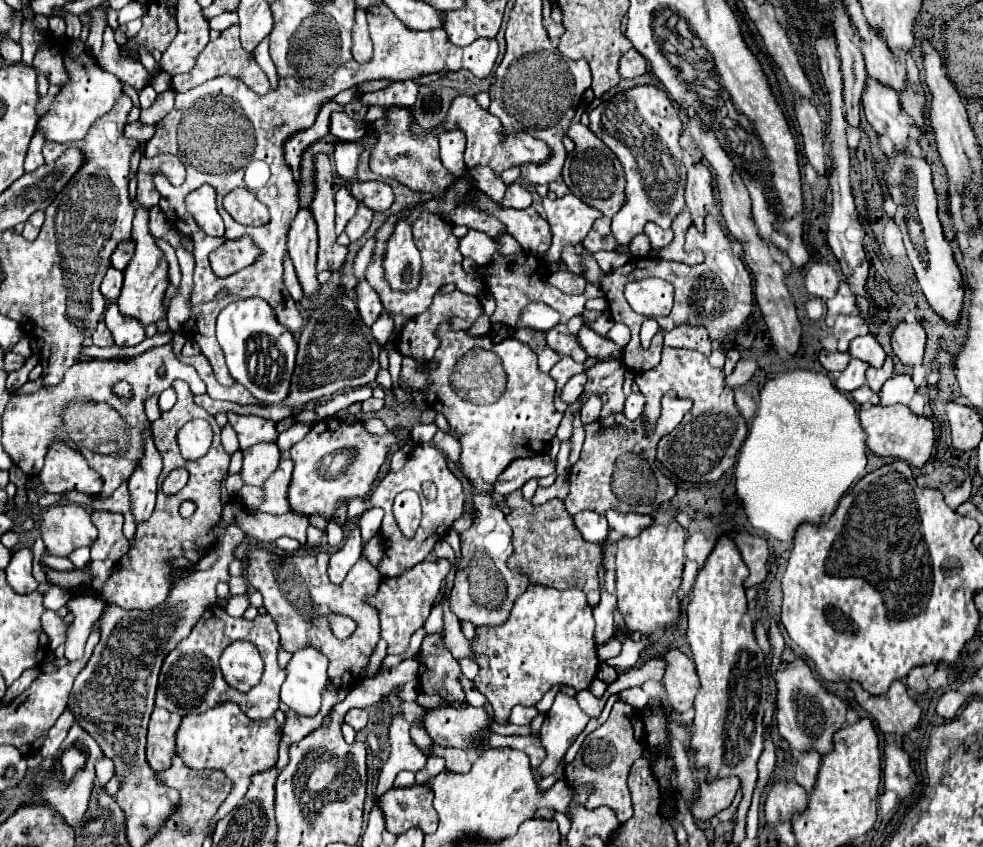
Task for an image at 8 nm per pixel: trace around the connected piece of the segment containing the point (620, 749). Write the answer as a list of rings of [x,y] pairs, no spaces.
[[[617,701],[611,709],[609,719],[599,729],[591,731],[585,737],[575,761],[565,767],[567,783],[571,787],[577,787],[579,783],[591,783],[595,787],[595,791],[587,799],[585,807],[591,809],[591,811],[597,809],[597,807],[609,807],[617,815],[619,823],[623,823],[633,815],[631,795],[629,795],[629,789],[627,789],[627,775],[629,775],[633,761],[641,757],[641,751],[643,751],[643,719],[641,719],[641,713],[637,709],[633,709],[631,705]]]

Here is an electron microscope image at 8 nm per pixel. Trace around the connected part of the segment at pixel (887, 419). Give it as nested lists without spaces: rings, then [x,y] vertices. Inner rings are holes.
[[[871,405],[861,409],[859,419],[861,419],[861,427],[867,433],[867,447],[875,455],[903,459],[911,467],[923,467],[925,461],[931,457],[931,451],[935,445],[933,423],[927,417],[913,415],[905,405],[891,405],[891,407]]]

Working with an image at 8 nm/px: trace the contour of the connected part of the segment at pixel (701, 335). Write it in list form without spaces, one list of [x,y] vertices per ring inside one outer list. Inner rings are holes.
[[[679,325],[673,331],[665,333],[665,345],[695,349],[707,357],[711,355],[711,339],[709,339],[707,329],[695,327],[695,325]]]

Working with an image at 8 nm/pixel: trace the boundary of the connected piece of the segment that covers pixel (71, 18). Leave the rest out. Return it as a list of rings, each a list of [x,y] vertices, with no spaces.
[[[67,15],[65,23],[66,36],[70,39],[78,39],[81,33],[81,21],[79,21],[79,17],[75,17],[75,15]]]

